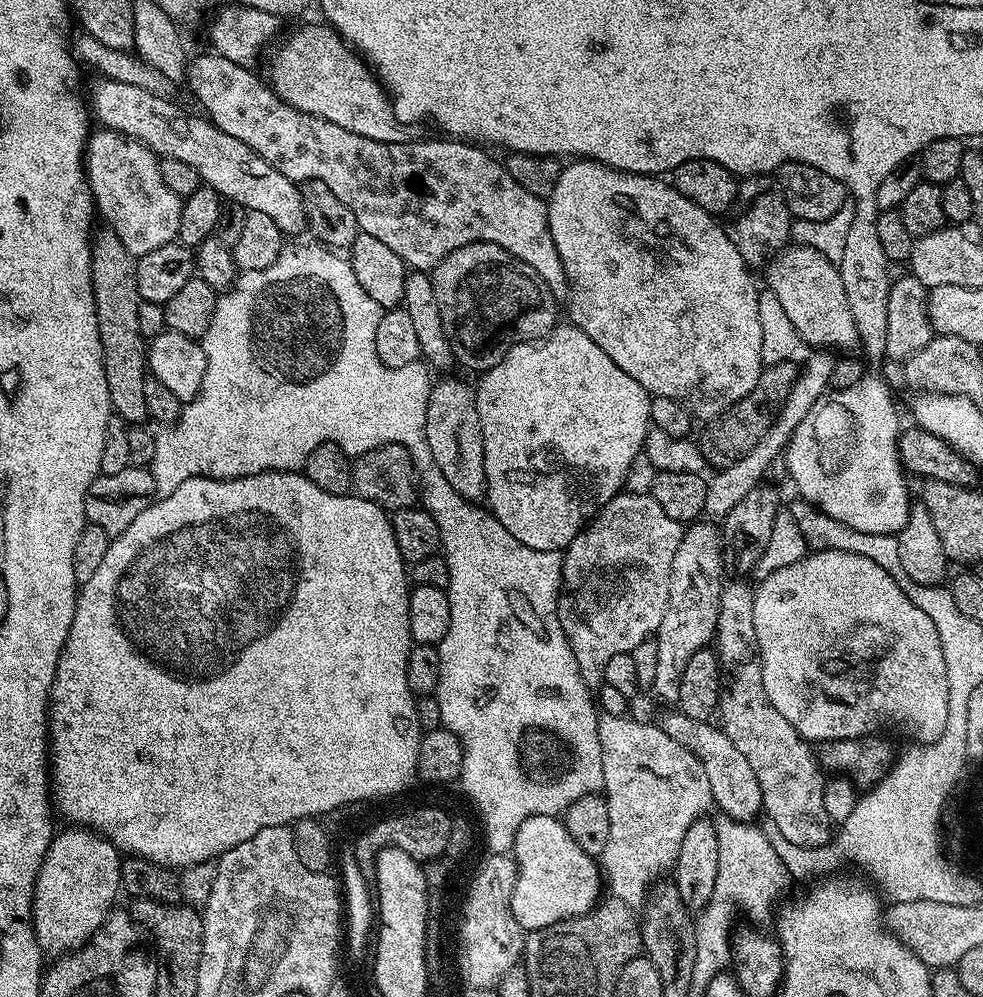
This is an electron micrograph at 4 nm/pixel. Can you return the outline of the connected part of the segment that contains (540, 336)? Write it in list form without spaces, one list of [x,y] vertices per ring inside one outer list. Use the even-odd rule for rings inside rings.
[[[477,242],[455,248],[430,275],[455,363],[475,374],[498,366],[514,346],[543,340],[557,327],[556,295],[533,268],[502,246]]]

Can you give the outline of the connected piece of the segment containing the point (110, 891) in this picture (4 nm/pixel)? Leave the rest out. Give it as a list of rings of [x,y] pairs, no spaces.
[[[79,826],[65,827],[65,832],[57,831],[52,837],[50,846],[42,858],[38,878],[32,895],[32,925],[41,953],[59,958],[87,944],[113,911],[112,903],[116,895],[121,895],[120,861],[122,853],[115,848],[105,836],[99,836],[90,828]]]

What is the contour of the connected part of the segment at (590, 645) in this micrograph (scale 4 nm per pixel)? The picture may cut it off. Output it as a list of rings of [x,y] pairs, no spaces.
[[[621,492],[596,513],[563,551],[564,583],[558,607],[559,620],[574,658],[586,661],[589,681],[603,681],[606,662],[610,662],[610,658],[632,653],[638,645],[655,635],[669,602],[670,568],[683,529],[683,525],[674,522],[651,494]]]

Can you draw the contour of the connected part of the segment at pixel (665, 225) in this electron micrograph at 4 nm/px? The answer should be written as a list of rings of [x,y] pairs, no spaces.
[[[576,158],[563,165],[557,185],[554,186],[552,194],[547,197],[546,203],[548,206],[550,234],[552,235],[554,246],[558,250],[558,258],[564,267],[565,281],[568,283],[566,288],[566,301],[568,300],[568,316],[572,319],[569,321],[571,321],[578,330],[582,330],[588,335],[590,342],[598,342],[598,346],[602,346],[602,350],[606,350],[606,354],[610,354],[610,358],[614,358],[614,366],[626,370],[626,374],[630,374],[630,378],[634,378],[634,382],[638,382],[638,386],[645,388],[649,396],[674,398],[674,402],[686,406],[697,421],[704,420],[703,422],[711,422],[715,420],[716,417],[724,415],[729,408],[735,406],[742,398],[746,398],[746,394],[750,394],[750,390],[754,390],[754,386],[758,382],[761,372],[763,372],[766,367],[764,359],[762,358],[762,325],[758,323],[758,298],[760,297],[760,292],[758,291],[758,287],[756,288],[755,282],[752,281],[753,273],[750,271],[746,261],[742,258],[742,254],[738,254],[734,242],[730,242],[725,225],[723,223],[719,224],[719,222],[716,221],[719,219],[714,218],[713,213],[702,210],[694,202],[690,202],[690,198],[686,198],[682,195],[667,179],[654,176],[639,176],[633,172],[619,172],[613,168],[607,168],[606,165],[598,163],[597,160],[587,158]]]

